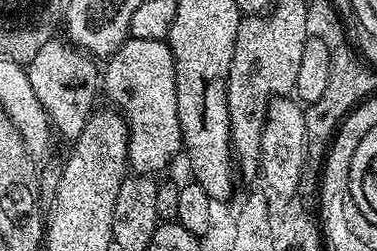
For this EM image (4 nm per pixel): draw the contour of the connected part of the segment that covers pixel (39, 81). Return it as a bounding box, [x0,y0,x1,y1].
[25,39,100,135]

